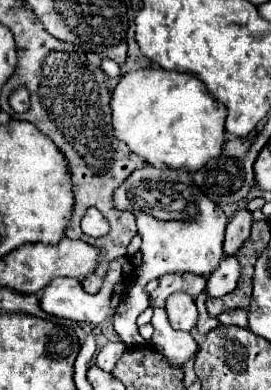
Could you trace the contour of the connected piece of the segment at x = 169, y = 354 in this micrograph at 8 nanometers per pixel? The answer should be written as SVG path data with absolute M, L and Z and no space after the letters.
M155 309L151 323L155 327L155 333L151 337L151 345L167 359L167 363L171 367L183 371L185 363L191 361L199 351L197 341L193 339L191 333L175 331L167 321L165 309Z

